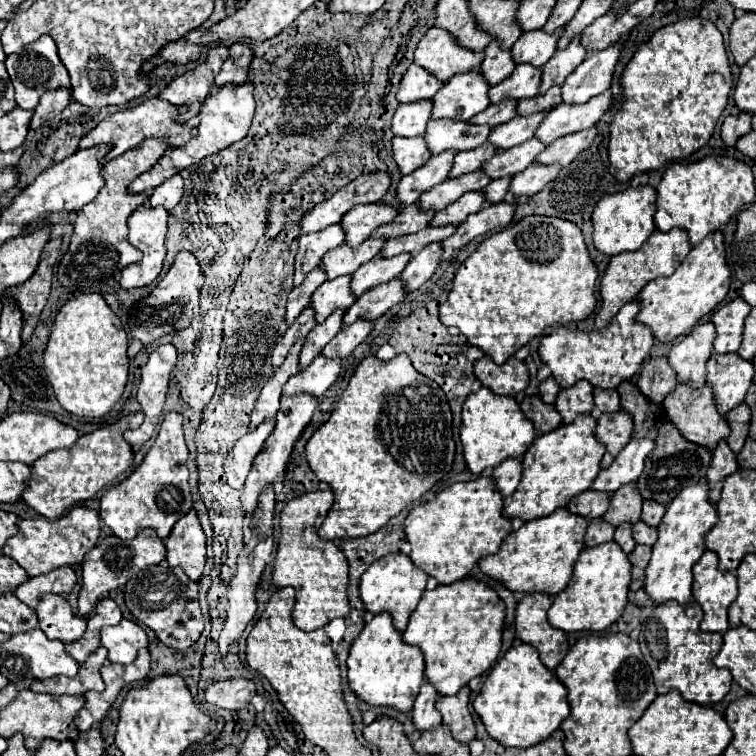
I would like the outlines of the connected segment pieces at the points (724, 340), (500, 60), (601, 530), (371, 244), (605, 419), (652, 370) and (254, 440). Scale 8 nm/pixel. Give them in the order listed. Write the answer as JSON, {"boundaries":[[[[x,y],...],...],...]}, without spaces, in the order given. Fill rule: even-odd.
{"boundaries":[[[[735,299],[721,309],[717,309],[711,317],[715,325],[715,341],[713,341],[713,351],[715,353],[735,353],[741,335],[743,335],[743,321],[749,315],[751,307],[743,303],[743,299]]],[[[493,39],[485,47],[485,59],[481,63],[481,71],[487,77],[487,81],[491,85],[497,85],[503,79],[507,79],[513,69],[515,69],[515,61],[511,57],[511,49],[503,49],[499,41]]],[[[593,519],[585,533],[585,547],[595,547],[601,543],[607,543],[613,539],[613,533],[615,533],[615,529],[609,523],[605,523],[603,519]]],[[[367,239],[357,247],[349,247],[347,243],[333,247],[323,257],[323,269],[327,271],[329,279],[335,279],[339,275],[349,275],[369,259],[373,259],[385,245],[387,239]]],[[[617,411],[615,415],[599,415],[597,417],[597,427],[595,427],[595,437],[605,445],[605,455],[601,461],[601,467],[609,467],[611,461],[617,457],[617,453],[629,443],[633,433],[633,423],[631,415],[625,411]]],[[[657,357],[651,359],[647,365],[641,367],[637,387],[647,399],[655,405],[663,405],[665,397],[675,391],[677,379],[675,373],[671,371],[671,365],[667,363],[667,357]]],[[[275,417],[265,419],[259,427],[255,427],[251,433],[243,435],[233,449],[229,451],[223,467],[225,467],[225,475],[227,475],[227,483],[233,489],[243,489],[245,485],[245,477],[251,469],[251,463],[257,455],[257,451],[261,451],[265,439],[271,435],[271,431],[275,429]]]]}

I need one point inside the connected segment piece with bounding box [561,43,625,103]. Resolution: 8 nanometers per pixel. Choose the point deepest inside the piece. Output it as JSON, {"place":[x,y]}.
{"place":[594,76]}

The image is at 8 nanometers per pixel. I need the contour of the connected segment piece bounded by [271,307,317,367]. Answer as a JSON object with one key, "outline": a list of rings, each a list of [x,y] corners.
{"outline":[[[305,307],[305,309],[301,311],[301,315],[295,319],[295,323],[293,323],[293,325],[287,329],[287,333],[281,337],[281,341],[277,343],[277,347],[273,349],[273,355],[271,355],[273,367],[279,367],[279,363],[283,363],[283,359],[287,357],[289,349],[293,347],[293,343],[295,343],[297,339],[305,339],[315,325],[317,325],[317,323],[315,323],[315,311],[313,311],[313,307]]]}

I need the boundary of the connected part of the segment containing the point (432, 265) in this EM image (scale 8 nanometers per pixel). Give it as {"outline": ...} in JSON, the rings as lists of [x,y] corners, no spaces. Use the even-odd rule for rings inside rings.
{"outline":[[[429,243],[425,249],[421,249],[413,259],[407,263],[407,267],[401,273],[401,279],[407,287],[407,291],[419,289],[439,267],[443,257],[441,243]]]}

